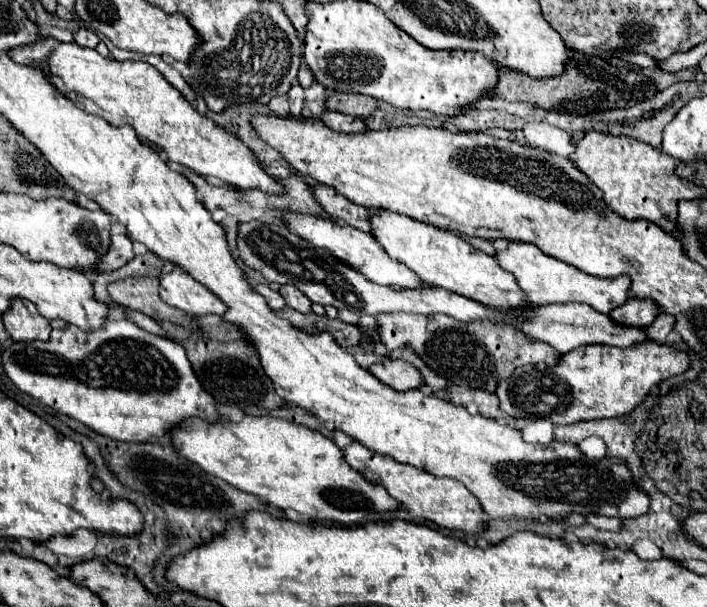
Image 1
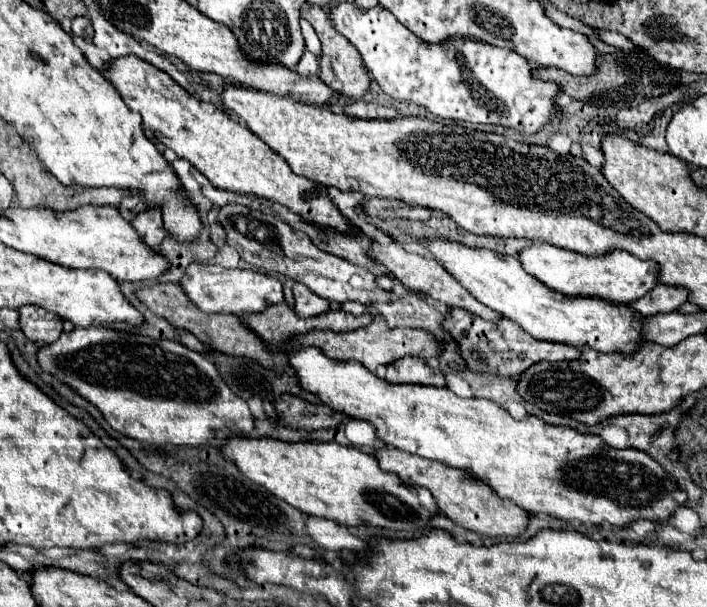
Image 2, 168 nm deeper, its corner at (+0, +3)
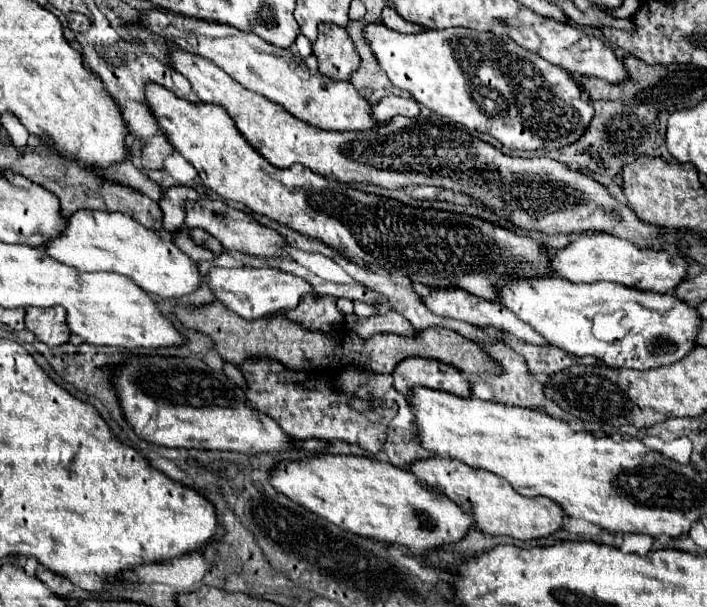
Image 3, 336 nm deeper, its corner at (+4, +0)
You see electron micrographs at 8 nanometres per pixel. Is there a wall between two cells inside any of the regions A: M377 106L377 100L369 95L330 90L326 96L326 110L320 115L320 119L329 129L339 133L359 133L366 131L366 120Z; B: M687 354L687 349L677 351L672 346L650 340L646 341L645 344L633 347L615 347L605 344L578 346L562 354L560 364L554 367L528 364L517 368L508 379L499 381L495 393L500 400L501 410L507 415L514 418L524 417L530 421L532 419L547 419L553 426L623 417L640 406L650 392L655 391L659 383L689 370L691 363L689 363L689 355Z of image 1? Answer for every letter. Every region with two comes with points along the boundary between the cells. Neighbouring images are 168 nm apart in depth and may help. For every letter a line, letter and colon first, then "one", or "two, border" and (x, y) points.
A: two, border (326, 110), (338, 110), (359, 116), (365, 120)
B: one

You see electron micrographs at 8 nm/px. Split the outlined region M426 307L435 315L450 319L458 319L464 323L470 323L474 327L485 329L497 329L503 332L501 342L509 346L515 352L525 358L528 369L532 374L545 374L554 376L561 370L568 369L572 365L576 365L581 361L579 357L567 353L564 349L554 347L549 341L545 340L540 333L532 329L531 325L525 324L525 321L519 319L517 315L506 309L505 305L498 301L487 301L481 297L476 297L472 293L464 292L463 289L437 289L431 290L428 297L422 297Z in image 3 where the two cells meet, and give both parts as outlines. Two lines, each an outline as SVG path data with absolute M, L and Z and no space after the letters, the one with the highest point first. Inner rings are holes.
M445 288L431 290L428 297L422 297L422 300L432 313L440 317L458 319L458 321L470 323L470 325L482 328L482 330L497 329L497 331L509 333L532 345L550 345L549 341L545 340L545 337L542 337L535 329L532 329L531 325L525 324L525 321L519 319L513 311L506 309L505 305L498 303L498 301L487 301L487 299L476 297L476 295L472 295L472 293L464 292L463 289Z
M503 332L501 342L525 358L532 374L541 375L544 373L554 376L555 373L568 369L581 361L579 357L567 353L564 349L554 347L554 345L532 345L509 333Z

